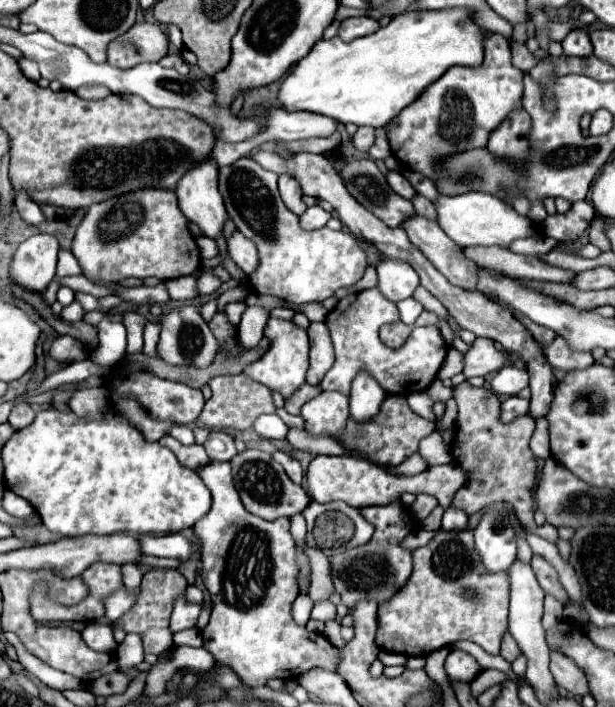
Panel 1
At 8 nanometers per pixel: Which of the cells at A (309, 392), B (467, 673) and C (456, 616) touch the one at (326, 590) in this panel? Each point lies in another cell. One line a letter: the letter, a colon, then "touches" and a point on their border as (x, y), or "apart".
A: apart
B: apart
C: apart

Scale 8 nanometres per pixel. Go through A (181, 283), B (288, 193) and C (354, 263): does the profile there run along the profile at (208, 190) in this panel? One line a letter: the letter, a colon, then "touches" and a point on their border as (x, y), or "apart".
A: apart
B: apart
C: touches (220, 193)

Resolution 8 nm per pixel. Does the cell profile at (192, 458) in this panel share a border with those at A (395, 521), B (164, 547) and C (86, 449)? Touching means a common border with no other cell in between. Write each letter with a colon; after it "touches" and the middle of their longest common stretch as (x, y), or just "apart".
A: apart
B: apart
C: touches (176, 456)

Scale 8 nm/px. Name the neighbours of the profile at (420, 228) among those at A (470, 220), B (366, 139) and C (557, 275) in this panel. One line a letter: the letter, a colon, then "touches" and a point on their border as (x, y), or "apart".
A: touches (448, 235)
B: apart
C: touches (469, 259)

